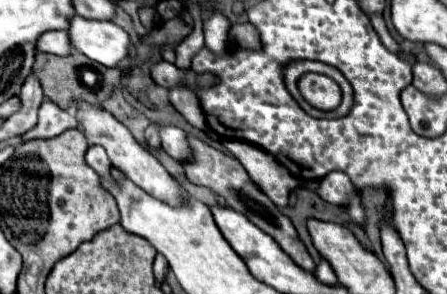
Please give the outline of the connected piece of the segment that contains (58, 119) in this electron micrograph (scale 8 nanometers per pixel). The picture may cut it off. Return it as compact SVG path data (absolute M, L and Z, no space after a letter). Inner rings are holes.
M43 101L39 107L39 123L23 135L23 139L37 139L37 137L57 137L59 133L77 127L77 119L71 111L59 109L57 103Z

